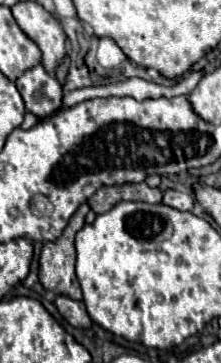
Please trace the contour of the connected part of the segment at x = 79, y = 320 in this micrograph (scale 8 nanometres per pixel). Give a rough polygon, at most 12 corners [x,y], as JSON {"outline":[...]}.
{"outline":[[59,295],[55,305],[63,319],[79,329],[93,325],[85,303]]}

